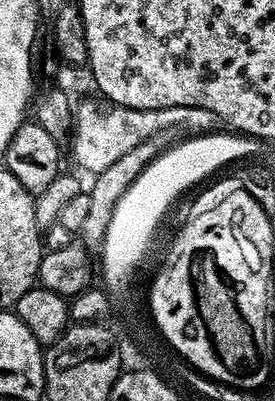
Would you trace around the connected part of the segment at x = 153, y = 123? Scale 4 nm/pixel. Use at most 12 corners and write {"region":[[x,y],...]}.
{"region":[[206,107],[74,109],[72,157],[89,175],[175,125],[207,135]]}

